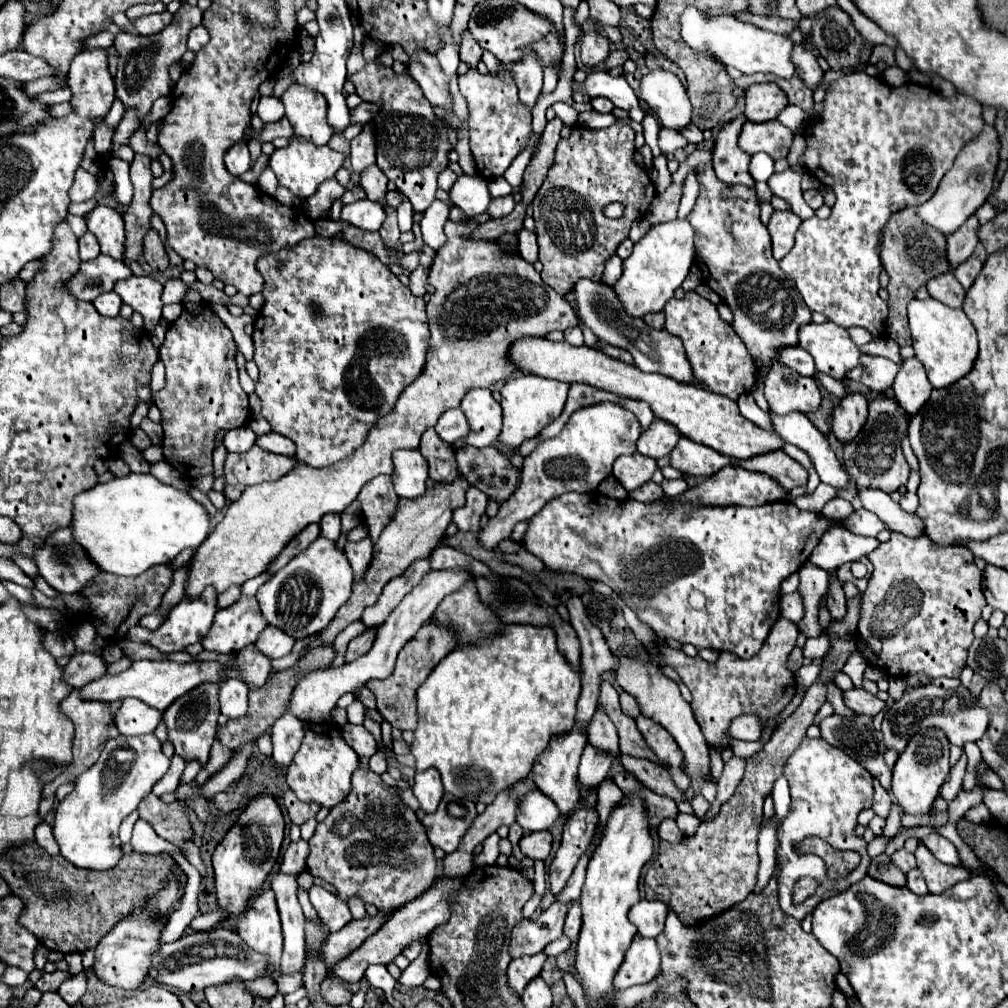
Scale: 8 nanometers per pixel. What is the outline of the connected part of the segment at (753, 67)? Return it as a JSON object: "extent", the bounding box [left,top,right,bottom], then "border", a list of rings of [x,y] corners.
{"extent":[679,6,795,78],"border":[[[687,6],[679,16],[679,28],[681,28],[683,42],[691,46],[695,52],[709,54],[711,58],[719,60],[723,66],[733,66],[743,74],[771,72],[781,78],[789,78],[795,72],[795,66],[791,62],[793,42],[787,36],[779,36],[773,32],[761,30],[753,24],[739,22],[735,16],[711,16],[705,10]]]}

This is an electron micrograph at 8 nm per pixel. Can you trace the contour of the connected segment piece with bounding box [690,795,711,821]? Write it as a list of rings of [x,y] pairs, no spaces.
[[[702,795],[695,796],[691,800],[690,804],[694,810],[694,815],[701,821],[711,806],[711,804]]]

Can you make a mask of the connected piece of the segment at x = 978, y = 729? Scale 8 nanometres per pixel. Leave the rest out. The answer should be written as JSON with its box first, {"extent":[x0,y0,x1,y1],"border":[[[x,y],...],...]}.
{"extent":[881,686,989,754],"border":[[[921,686],[921,688],[907,688],[905,694],[885,712],[881,732],[883,742],[887,750],[897,750],[899,754],[905,750],[909,740],[919,730],[943,730],[947,740],[951,744],[963,746],[965,742],[975,742],[983,736],[985,724],[989,724],[989,718],[985,716],[985,710],[979,704],[973,704],[969,698],[969,690],[965,686],[959,686],[959,690],[945,690],[939,686]]]}

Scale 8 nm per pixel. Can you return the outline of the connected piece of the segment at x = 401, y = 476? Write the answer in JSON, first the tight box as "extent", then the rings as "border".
{"extent":[393,450,427,498],"border":[[[397,450],[393,452],[393,486],[401,498],[419,498],[427,492],[427,460],[419,450]]]}

